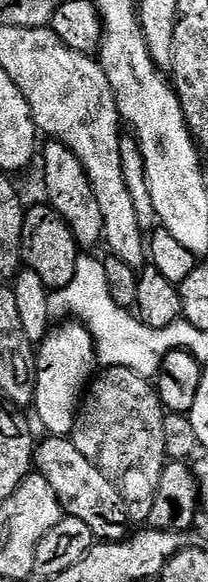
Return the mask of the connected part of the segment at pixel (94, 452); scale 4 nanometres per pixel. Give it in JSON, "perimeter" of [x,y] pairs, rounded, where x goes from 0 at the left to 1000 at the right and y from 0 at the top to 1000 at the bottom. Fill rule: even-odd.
{"perimeter":[[[514,632],[447,648],[442,658],[404,675],[404,686],[375,703],[356,727],[346,754],[365,773],[423,787],[500,814],[577,849],[606,866],[630,895],[683,895],[716,885],[740,851],[760,844],[760,828],[808,796],[788,773],[788,703],[760,668],[716,651],[606,632]]]}

